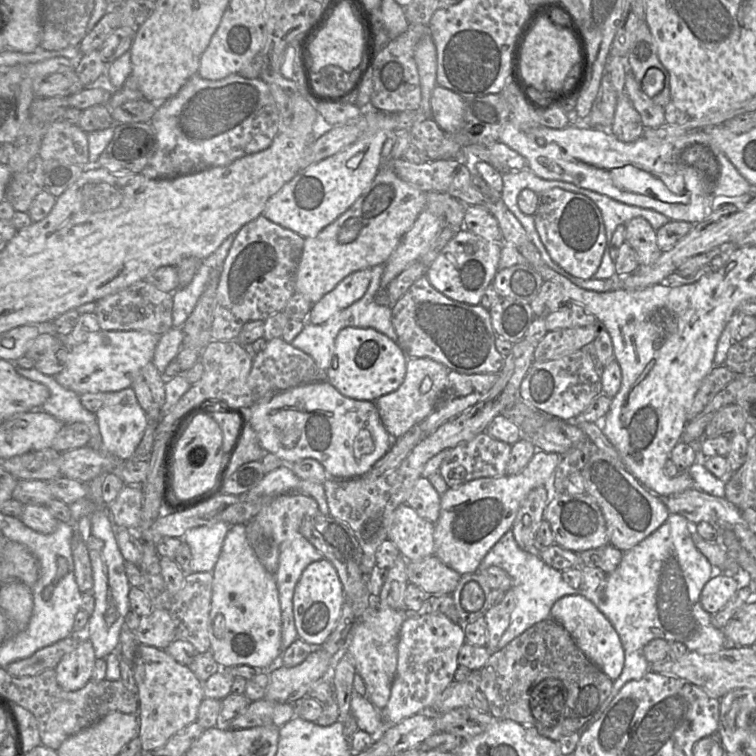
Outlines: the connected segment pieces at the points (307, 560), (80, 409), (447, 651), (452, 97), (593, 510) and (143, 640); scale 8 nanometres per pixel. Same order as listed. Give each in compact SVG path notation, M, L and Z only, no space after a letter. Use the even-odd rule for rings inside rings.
M296 532L279 544L279 562L275 573L275 581L278 589L281 609L281 652L298 638L293 614L293 595L297 582L304 569L312 562L325 558L300 532Z
M16 367L16 371L19 375L29 380L44 384L50 390L50 396L44 404L39 409L33 409L32 411L48 413L64 425L73 423L85 424L90 432L87 446L95 450L102 450L102 438L95 413L83 406L79 394L64 388L53 376L45 375L35 368Z
M424 614L404 620L398 642L396 675L388 703L380 710L384 723L397 724L413 715L430 711L434 701L454 681L459 667L458 654L466 643L464 626L443 614Z
M436 86L430 98L432 119L440 128L457 133L463 126L465 99L459 94Z
M587 493L557 495L547 504L543 518L550 524L555 544L567 550L579 554L609 544L604 516L595 499Z
M154 609L149 615L141 616L138 627L133 631L139 643L161 649L176 639L176 625L168 609Z

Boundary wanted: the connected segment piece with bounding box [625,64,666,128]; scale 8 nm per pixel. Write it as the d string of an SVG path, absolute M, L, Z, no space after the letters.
M628 64L625 66L625 93L641 116L644 127L658 127L665 122L664 108L655 104L638 88L636 79Z

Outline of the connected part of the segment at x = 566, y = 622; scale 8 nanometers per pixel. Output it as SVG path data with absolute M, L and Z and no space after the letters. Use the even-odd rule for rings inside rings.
M567 595L558 599L551 608L551 618L560 623L572 636L578 648L610 679L622 673L625 654L620 637L606 616L582 595Z

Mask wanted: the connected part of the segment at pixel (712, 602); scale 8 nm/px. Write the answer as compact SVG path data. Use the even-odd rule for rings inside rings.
M714 570L710 580L703 587L700 594L700 603L705 611L714 615L722 610L737 592L737 581L732 576L726 576L721 570Z

